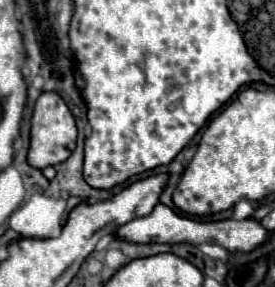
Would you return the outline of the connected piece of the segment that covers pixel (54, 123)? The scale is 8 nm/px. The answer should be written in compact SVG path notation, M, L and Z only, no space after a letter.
M43 92L35 102L35 110L31 118L31 146L29 146L27 162L37 170L61 164L75 150L75 140L77 140L77 126L67 104L61 100L59 94Z

